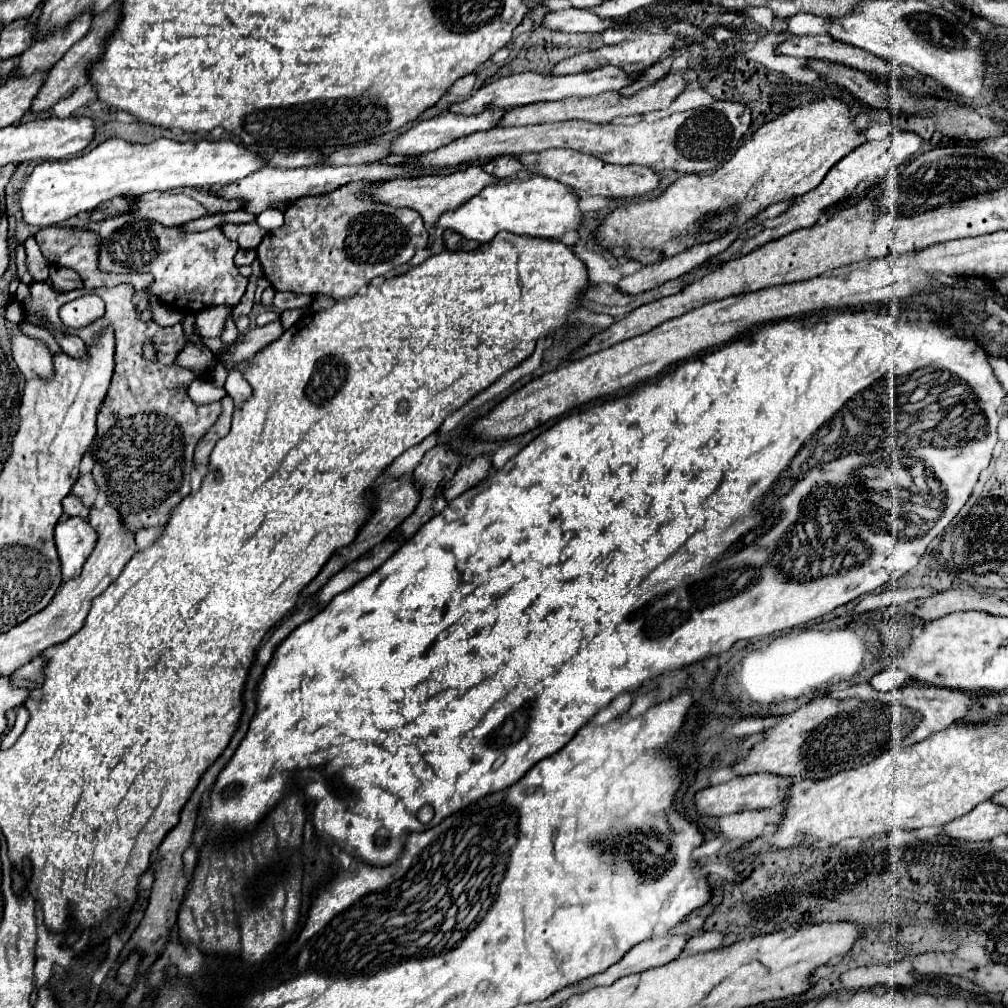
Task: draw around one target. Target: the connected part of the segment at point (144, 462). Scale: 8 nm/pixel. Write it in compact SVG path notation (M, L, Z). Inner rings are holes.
M32 283L28 311L42 311L44 319L56 329L74 333L87 344L98 341L103 328L110 324L114 327L116 369L110 391L98 413L98 433L92 443L92 475L96 487L106 493L108 503L112 507L118 507L126 531L136 533L146 527L162 527L166 525L172 509L186 495L190 495L196 443L216 423L222 413L222 405L196 405L188 397L188 387L194 379L198 379L198 375L192 369L180 367L176 363L178 353L186 347L182 323L160 327L154 321L142 321L136 305L132 303L132 285L118 285L112 289L102 287L90 293L102 297L106 311L104 317L84 329L70 329L62 325L58 311L64 303L78 299L78 295L86 295L86 289L56 293L48 283ZM148 341L156 347L156 361L144 359L142 355ZM138 413L150 413L150 417L136 417Z

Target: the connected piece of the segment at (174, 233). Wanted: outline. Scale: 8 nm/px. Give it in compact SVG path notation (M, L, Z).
M132 219L120 229L116 229L108 239L100 241L98 253L98 269L100 271L150 271L154 275L154 285L146 295L156 295L164 303L178 307L180 313L198 313L212 305L228 305L236 307L246 291L248 279L240 275L238 267L234 265L234 255L238 251L238 243L230 241L222 233L222 225L216 225L208 231L184 231L180 227L164 227L158 221L148 219Z

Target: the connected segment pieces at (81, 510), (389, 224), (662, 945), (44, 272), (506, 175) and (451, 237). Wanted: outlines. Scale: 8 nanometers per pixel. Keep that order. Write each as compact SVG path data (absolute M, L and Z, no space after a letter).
M68 495L68 497L62 501L62 507L64 507L64 513L66 513L68 517L82 517L82 519L86 519L88 513L90 513L76 495Z
M350 183L348 187L340 187L318 197L302 197L284 213L284 225L276 231L270 231L262 239L256 253L266 279L276 291L304 295L322 293L336 301L346 299L356 295L374 277L392 271L392 267L408 263L418 249L426 249L428 231L424 229L424 221L416 211L384 207L384 203L368 203L368 199L360 199L360 187L364 187L364 183Z
M666 935L666 937L644 941L636 947L632 947L632 951L628 951L628 955L624 955L624 959L620 963L614 963L612 967L608 967L608 971L604 971L604 975L586 979L584 983L578 983L578 987L582 991L588 991L590 987L612 985L620 977L666 965L668 961L680 957L688 939L690 939L688 935Z
M30 237L24 243L26 252L26 264L35 282L42 282L48 278L49 263L42 255L34 237Z
M502 155L500 159L494 159L492 163L484 165L482 169L496 179L510 179L510 177L516 177L518 173L524 171L524 167L520 167L520 163L516 163L510 155Z
M444 231L442 237L444 237L446 249L450 249L450 251L458 251L458 249L468 251L468 249L476 249L476 247L478 247L478 243L472 243L472 241L468 241L468 239L464 239L462 235L456 235L454 231Z

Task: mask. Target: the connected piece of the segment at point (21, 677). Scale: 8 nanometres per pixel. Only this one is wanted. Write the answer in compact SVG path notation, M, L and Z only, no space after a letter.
M43 656L34 657L30 663L26 663L24 667L20 667L20 669L14 671L14 679L16 679L16 683L18 683L20 687L34 687L34 683L36 683L34 679L36 679L36 677L42 675L42 683L44 681L43 668Z

